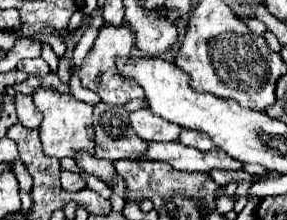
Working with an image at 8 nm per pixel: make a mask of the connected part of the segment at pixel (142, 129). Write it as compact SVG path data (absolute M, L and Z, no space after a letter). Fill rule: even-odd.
M149 108L131 112L129 120L137 136L143 140L177 140L181 134L181 126L167 120L159 120L159 116L155 116Z

